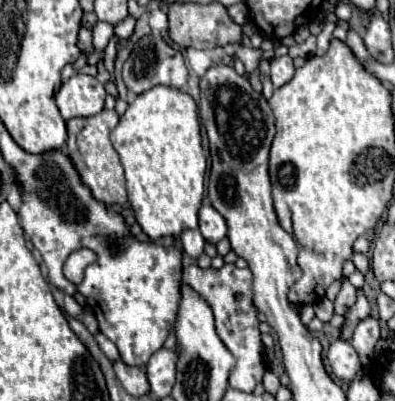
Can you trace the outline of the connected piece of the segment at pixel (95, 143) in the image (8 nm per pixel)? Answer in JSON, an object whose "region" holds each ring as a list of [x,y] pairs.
{"region":[[[103,110],[89,118],[67,120],[69,138],[67,138],[65,150],[71,156],[73,164],[77,166],[83,182],[91,188],[93,196],[105,204],[125,204],[127,202],[123,166],[121,166],[119,156],[109,140],[109,132],[117,126],[117,122],[119,122],[119,114],[115,110]]]}

